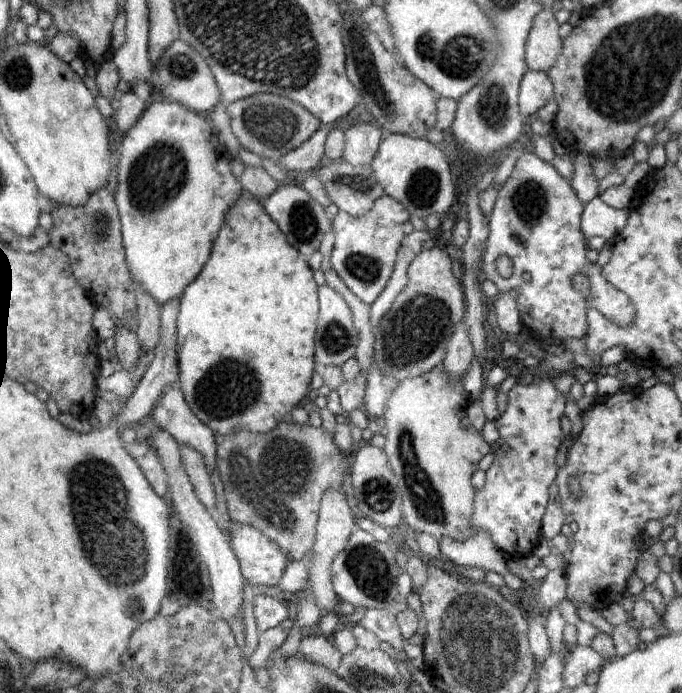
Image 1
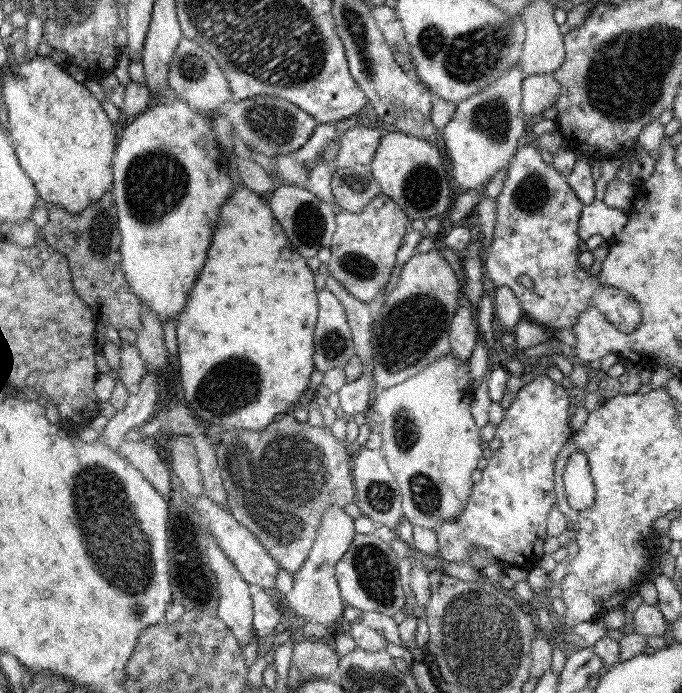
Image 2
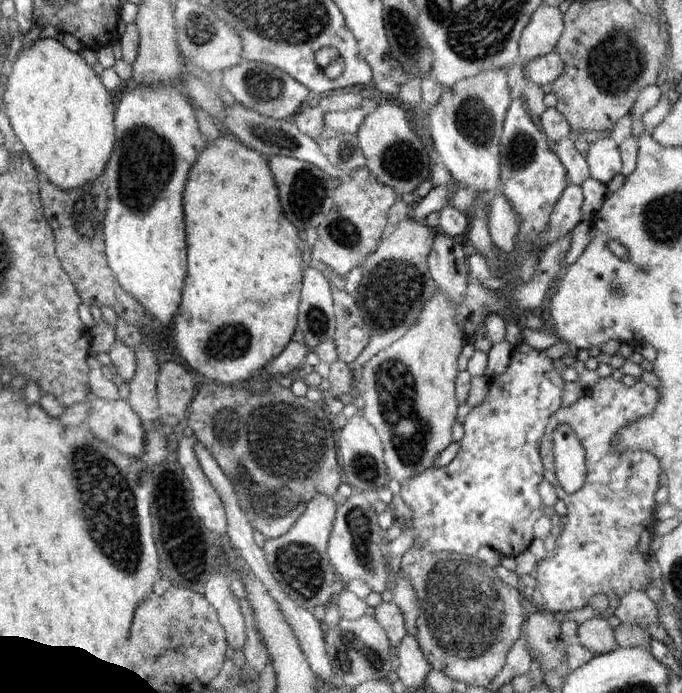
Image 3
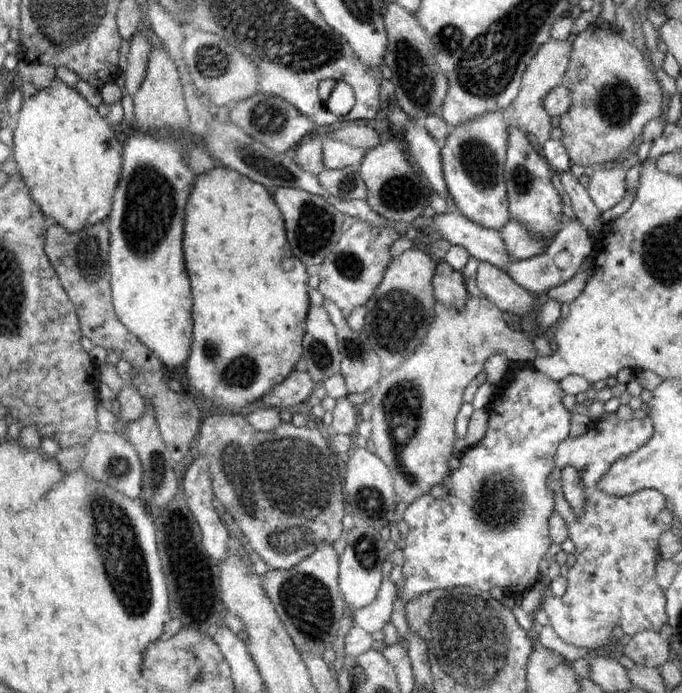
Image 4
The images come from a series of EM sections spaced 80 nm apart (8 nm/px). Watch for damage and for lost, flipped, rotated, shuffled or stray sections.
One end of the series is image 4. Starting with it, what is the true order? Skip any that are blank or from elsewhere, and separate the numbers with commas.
4, 3, 2, 1

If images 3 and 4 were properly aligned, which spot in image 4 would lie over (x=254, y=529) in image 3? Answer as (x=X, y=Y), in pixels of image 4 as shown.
(x=258, y=562)

